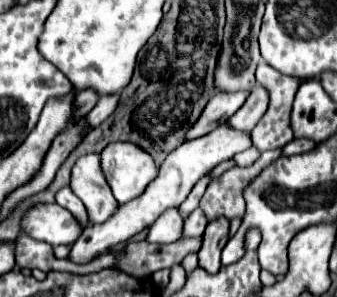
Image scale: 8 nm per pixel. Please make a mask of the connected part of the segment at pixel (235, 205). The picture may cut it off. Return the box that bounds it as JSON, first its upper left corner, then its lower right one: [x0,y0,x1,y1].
[200,149,282,223]

